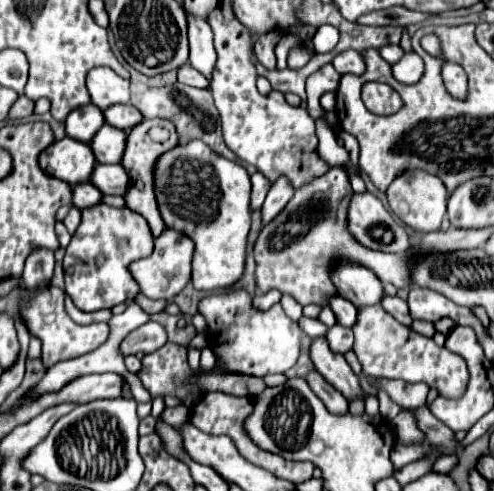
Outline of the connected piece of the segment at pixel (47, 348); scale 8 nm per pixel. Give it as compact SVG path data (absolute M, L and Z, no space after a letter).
M49 285L49 287L43 287L39 291L39 295L27 303L27 305L21 305L21 315L31 331L31 335L39 337L41 343L43 343L43 363L47 367L55 365L57 361L63 361L63 359L71 359L71 357L79 357L79 355L85 355L97 347L101 347L107 337L109 337L109 325L105 323L91 323L91 325L77 325L65 311L63 307L63 291Z

